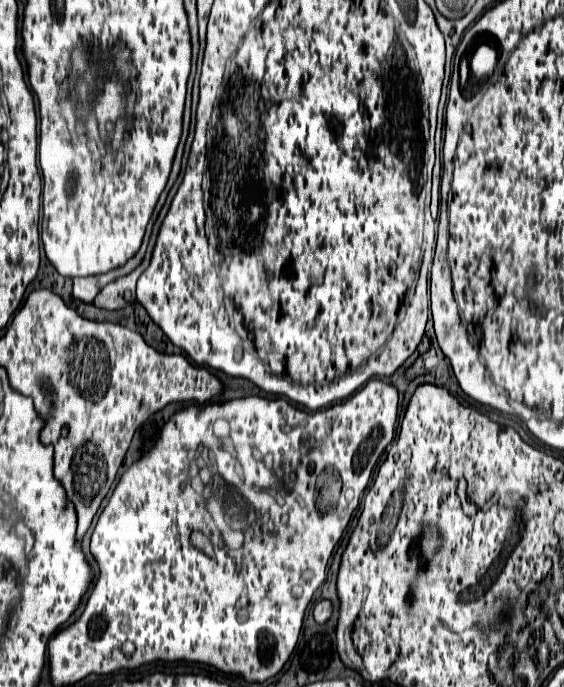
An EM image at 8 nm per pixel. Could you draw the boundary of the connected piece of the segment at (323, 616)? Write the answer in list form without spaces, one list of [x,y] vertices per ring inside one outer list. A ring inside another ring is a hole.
[[[321,600],[317,602],[317,606],[313,608],[313,618],[317,624],[323,624],[327,622],[327,618],[331,616],[331,602],[329,600]]]

